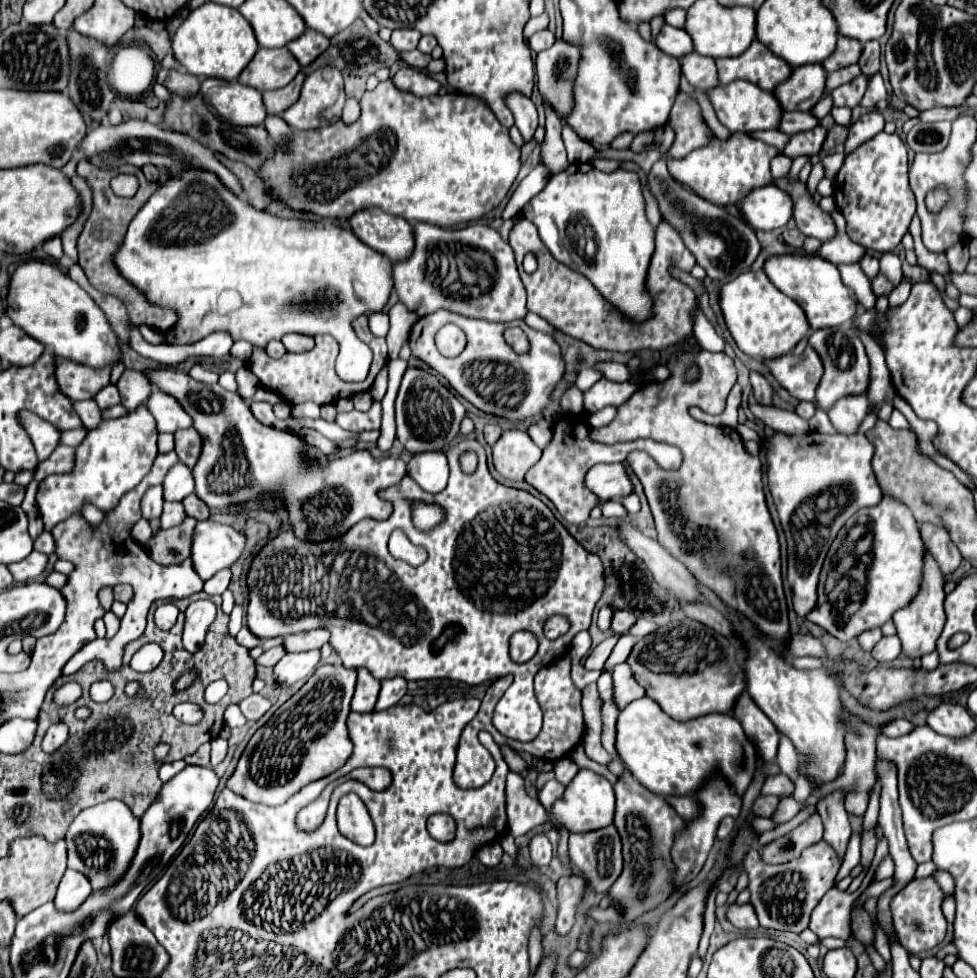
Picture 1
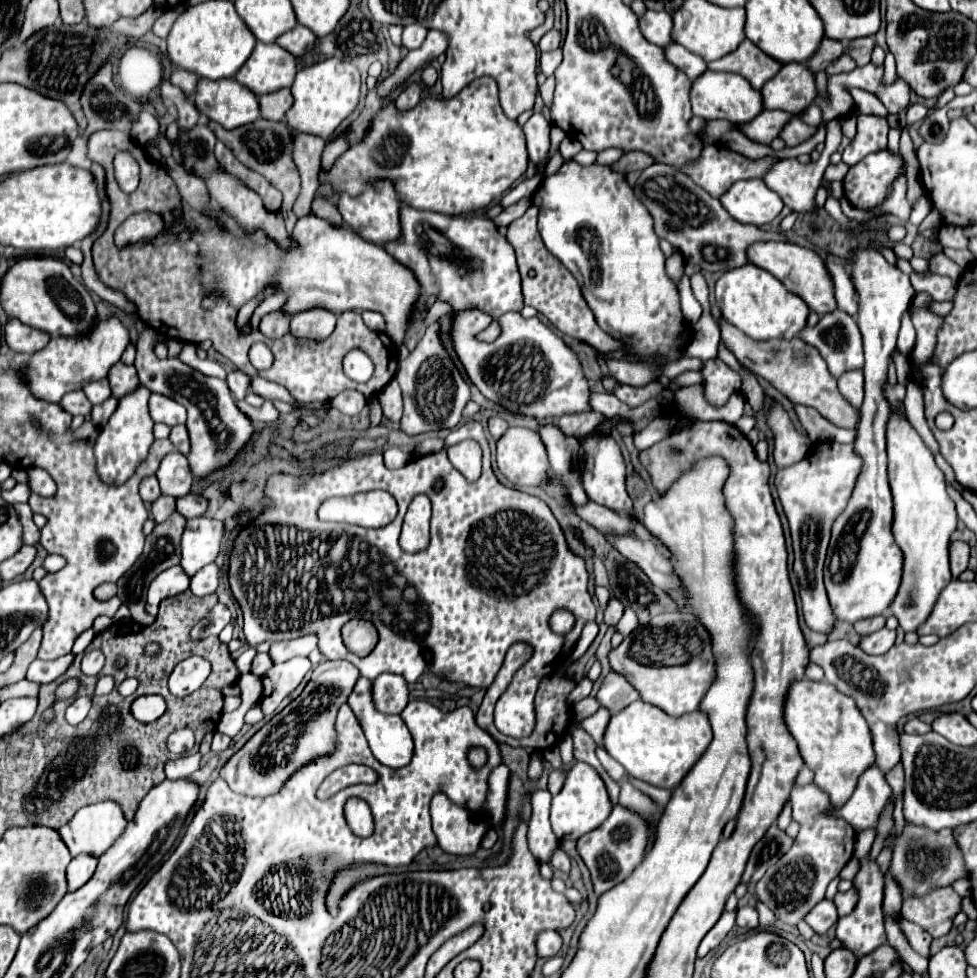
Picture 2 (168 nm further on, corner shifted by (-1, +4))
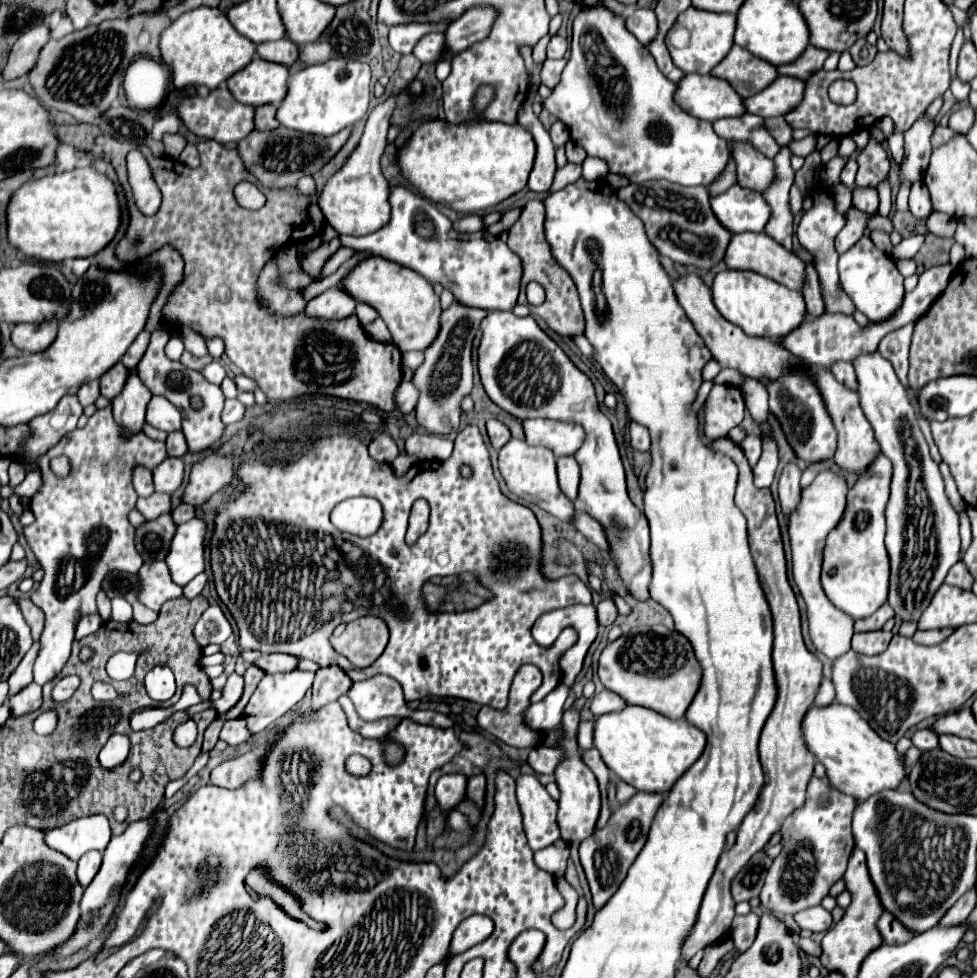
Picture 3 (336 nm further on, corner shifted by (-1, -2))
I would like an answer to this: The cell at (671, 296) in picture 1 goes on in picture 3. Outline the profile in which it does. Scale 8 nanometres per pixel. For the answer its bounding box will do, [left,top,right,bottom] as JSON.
[508,200,584,336]

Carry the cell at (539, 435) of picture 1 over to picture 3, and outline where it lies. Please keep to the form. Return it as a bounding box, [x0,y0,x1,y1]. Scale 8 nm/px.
[558,456,580,502]

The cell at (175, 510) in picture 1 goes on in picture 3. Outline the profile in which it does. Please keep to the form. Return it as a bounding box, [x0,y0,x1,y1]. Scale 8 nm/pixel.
[136,492,170,520]

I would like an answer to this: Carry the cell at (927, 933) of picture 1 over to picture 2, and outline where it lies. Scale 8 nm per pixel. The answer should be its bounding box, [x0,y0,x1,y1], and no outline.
[902,886,960,938]

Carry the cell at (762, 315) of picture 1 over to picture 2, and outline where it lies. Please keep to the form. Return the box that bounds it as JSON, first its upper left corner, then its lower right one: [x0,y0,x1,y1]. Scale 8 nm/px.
[716,264,810,340]

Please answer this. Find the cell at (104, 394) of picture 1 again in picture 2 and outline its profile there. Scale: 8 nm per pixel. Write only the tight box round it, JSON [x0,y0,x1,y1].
[84,380,112,404]

